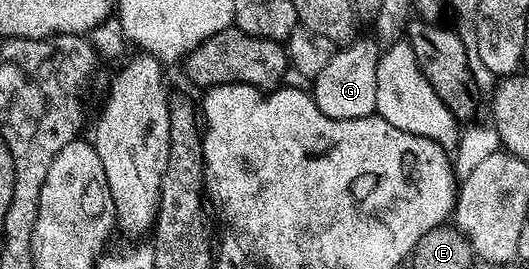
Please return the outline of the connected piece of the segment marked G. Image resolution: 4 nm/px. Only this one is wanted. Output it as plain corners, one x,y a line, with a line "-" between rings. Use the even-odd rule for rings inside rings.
370,36
357,37
351,44
337,49
329,65
313,77
310,95
318,110
335,120
373,115
377,106
377,64
381,51
377,40

